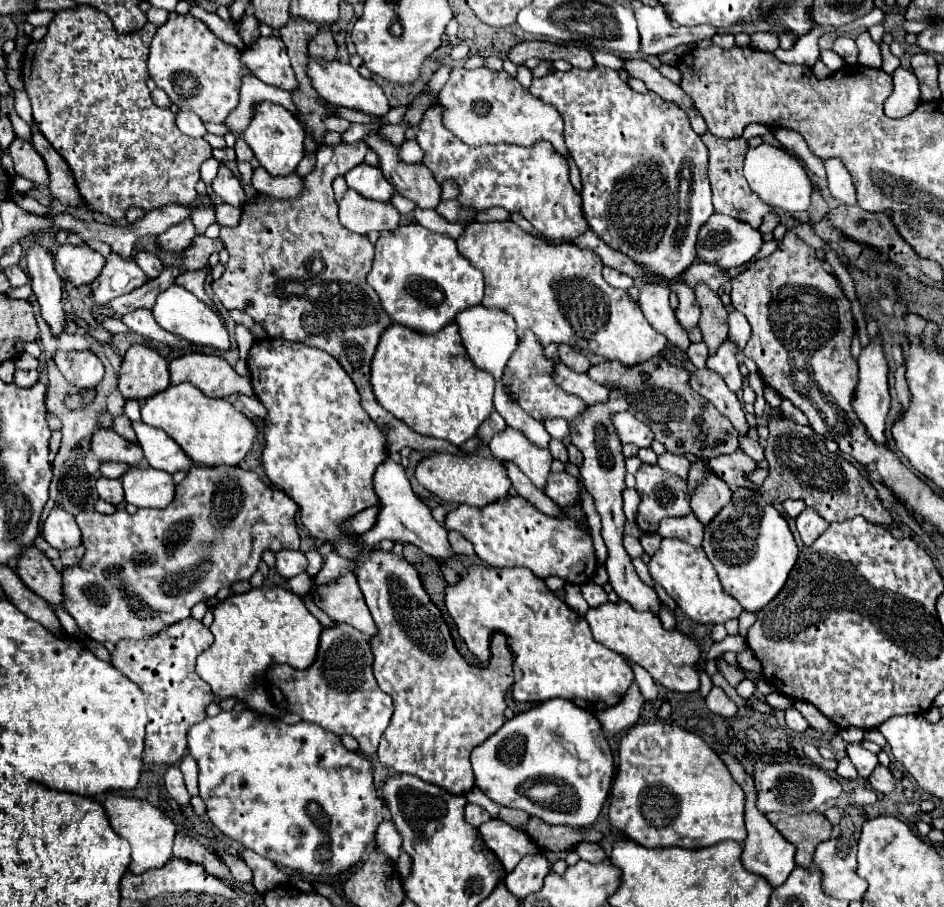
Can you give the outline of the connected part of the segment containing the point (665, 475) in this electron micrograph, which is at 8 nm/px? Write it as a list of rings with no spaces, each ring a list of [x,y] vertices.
[[[642,464],[642,468],[636,472],[636,492],[642,498],[638,514],[636,514],[636,524],[642,532],[656,532],[662,518],[686,516],[692,512],[686,480],[680,476],[674,476],[670,472],[664,472],[660,466]]]

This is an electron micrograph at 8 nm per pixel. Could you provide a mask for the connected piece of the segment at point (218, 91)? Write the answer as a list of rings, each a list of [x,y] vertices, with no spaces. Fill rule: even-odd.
[[[170,12],[150,44],[148,72],[156,86],[162,88],[180,110],[194,112],[204,122],[224,122],[238,106],[242,78],[254,76],[240,56],[242,52],[234,44],[218,38],[202,20],[190,14]]]

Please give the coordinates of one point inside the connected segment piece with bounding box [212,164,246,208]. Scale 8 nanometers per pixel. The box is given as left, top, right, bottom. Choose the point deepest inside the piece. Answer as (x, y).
(226, 185)

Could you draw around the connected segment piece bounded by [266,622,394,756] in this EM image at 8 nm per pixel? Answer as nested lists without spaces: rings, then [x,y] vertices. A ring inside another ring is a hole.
[[[332,622],[332,626],[324,628],[320,636],[318,654],[310,668],[296,670],[292,666],[274,664],[266,672],[266,682],[276,708],[294,712],[302,720],[320,724],[324,730],[338,736],[354,736],[362,754],[370,756],[378,750],[378,740],[394,712],[392,698],[378,688],[372,674],[372,662],[374,656],[370,650],[370,640],[350,624]]]

